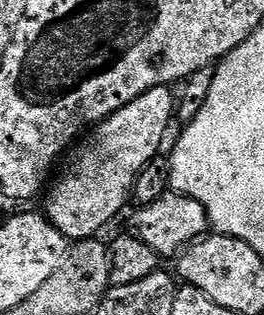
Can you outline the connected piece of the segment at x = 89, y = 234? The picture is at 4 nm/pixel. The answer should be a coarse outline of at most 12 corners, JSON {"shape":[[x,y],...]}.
{"shape":[[170,87],[93,124],[45,192],[69,241],[131,202],[175,122]]}

